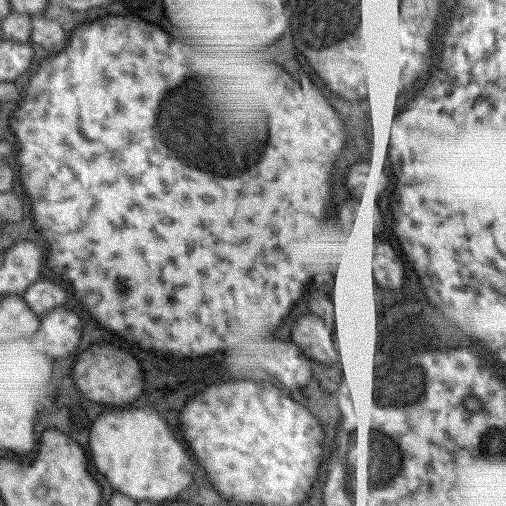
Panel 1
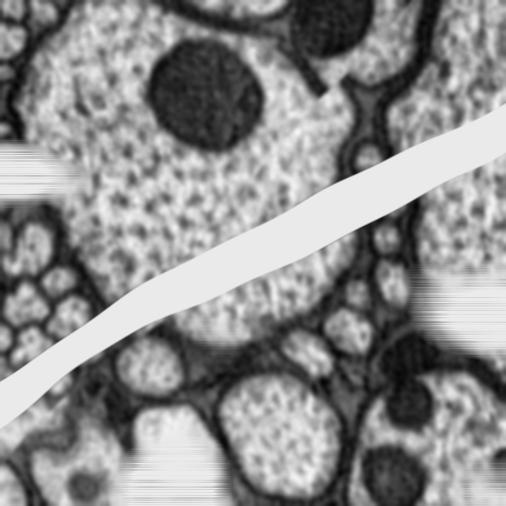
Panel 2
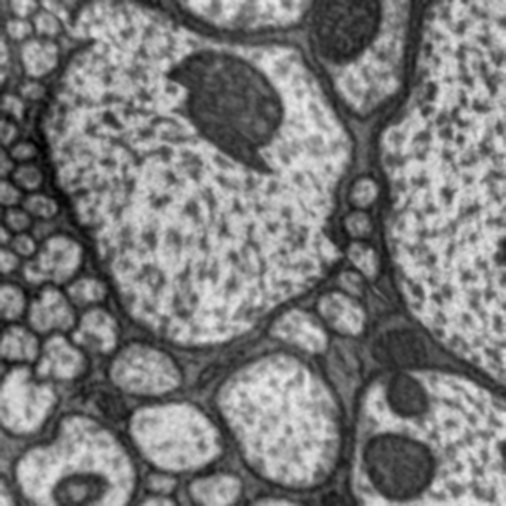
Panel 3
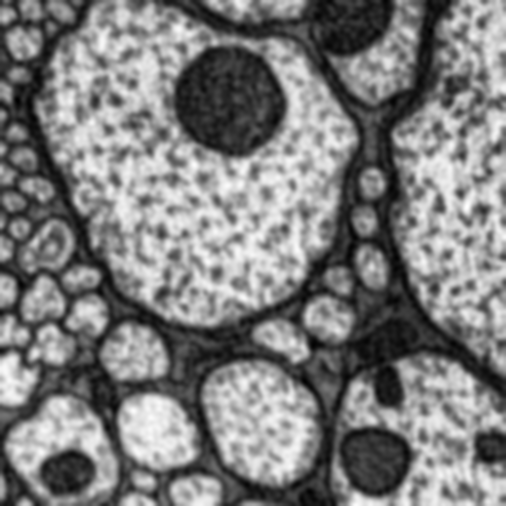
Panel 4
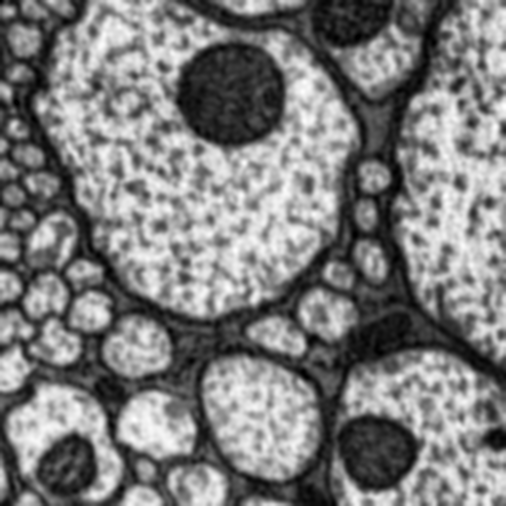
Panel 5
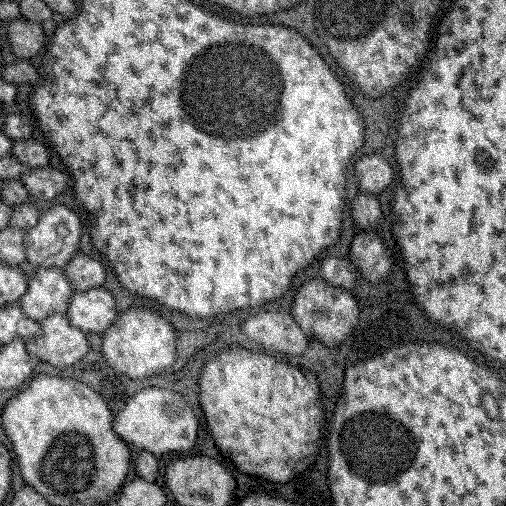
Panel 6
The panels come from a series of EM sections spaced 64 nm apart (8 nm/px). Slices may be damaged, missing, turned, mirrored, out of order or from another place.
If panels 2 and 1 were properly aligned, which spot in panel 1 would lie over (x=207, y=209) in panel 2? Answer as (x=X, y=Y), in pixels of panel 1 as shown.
(x=216, y=231)

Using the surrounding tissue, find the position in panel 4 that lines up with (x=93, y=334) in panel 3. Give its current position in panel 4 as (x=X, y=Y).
(x=84, y=321)

